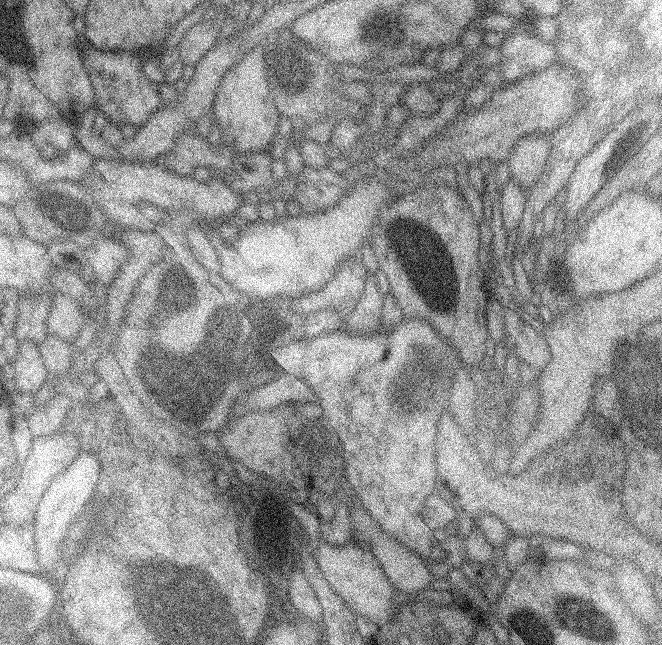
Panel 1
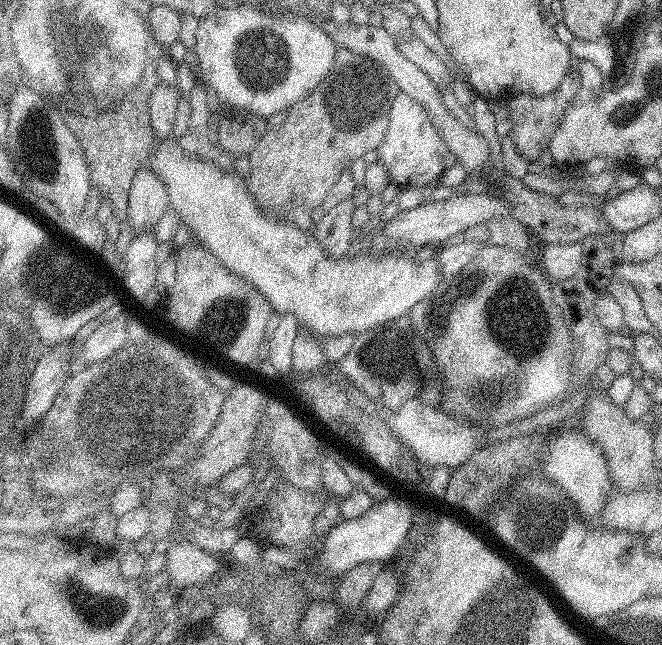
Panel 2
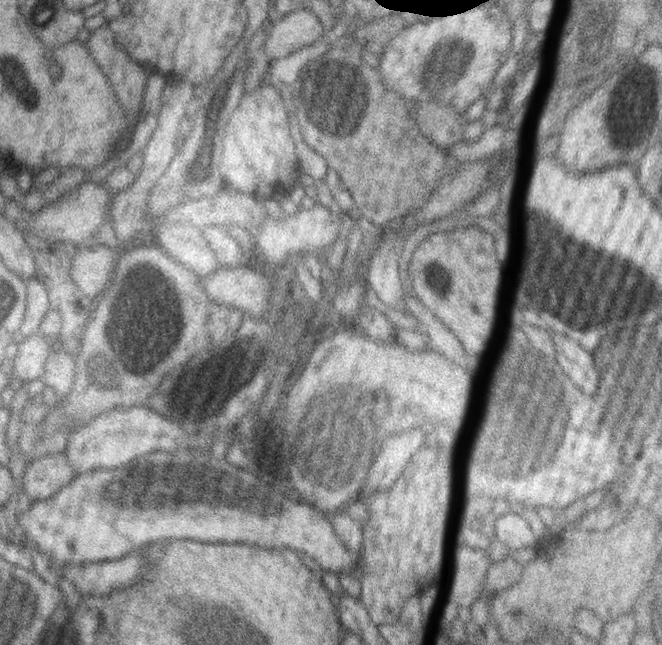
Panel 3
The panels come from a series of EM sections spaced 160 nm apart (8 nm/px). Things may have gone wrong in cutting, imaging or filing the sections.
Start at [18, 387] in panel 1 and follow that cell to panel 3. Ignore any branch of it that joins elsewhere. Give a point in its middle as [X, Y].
[28, 363]

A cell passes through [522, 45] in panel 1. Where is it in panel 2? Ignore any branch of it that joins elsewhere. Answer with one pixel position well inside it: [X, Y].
[165, 103]

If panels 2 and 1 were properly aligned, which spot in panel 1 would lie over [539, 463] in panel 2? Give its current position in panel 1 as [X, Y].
[135, 449]

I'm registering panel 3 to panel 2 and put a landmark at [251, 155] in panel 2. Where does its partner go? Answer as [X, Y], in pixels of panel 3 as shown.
[430, 150]

